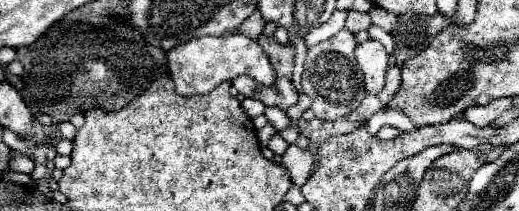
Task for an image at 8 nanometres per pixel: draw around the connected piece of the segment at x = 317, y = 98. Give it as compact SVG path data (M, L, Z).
M347 28L339 30L329 40L309 48L305 58L305 72L303 72L303 92L313 100L311 110L315 112L315 118L319 120L335 120L335 116L347 116L351 114L351 104L357 100L363 100L365 86L363 86L363 72L355 60L355 34Z

